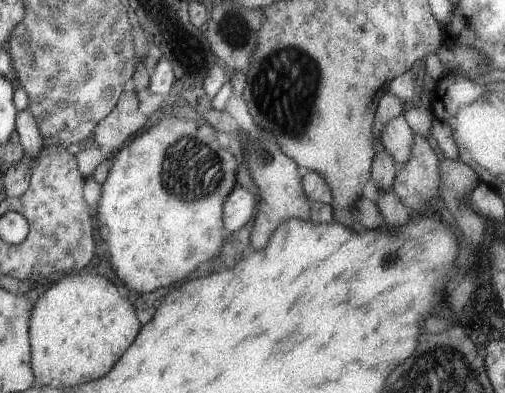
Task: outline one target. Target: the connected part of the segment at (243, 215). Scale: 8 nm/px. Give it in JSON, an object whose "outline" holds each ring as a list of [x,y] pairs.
{"outline":[[[243,187],[235,188],[231,200],[227,200],[227,214],[225,214],[225,232],[230,235],[238,231],[255,214],[259,203],[259,196]]]}

